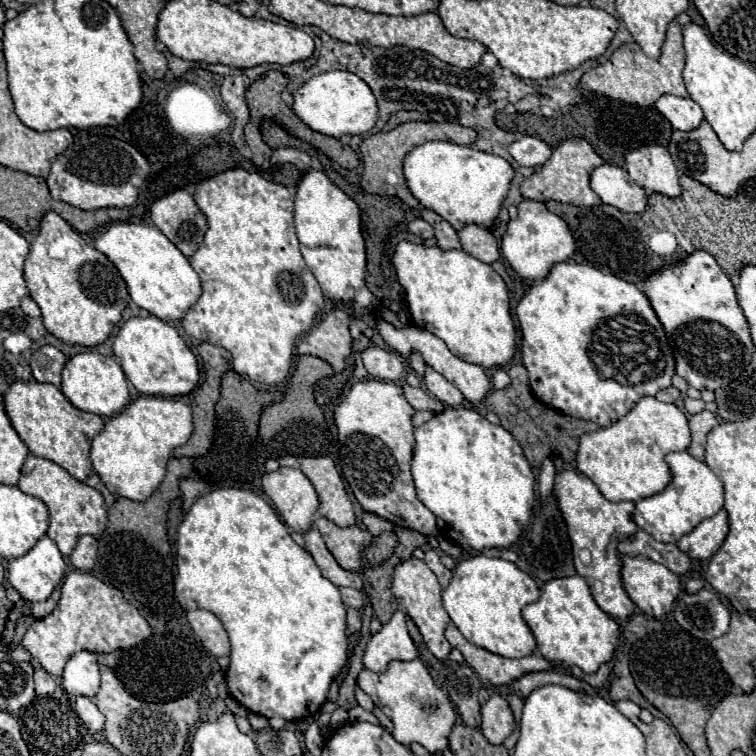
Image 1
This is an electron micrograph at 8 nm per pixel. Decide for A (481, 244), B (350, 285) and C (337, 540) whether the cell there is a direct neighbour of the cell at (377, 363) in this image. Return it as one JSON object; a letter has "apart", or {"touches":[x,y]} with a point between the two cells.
{"A":"apart","B":"apart","C":"apart"}

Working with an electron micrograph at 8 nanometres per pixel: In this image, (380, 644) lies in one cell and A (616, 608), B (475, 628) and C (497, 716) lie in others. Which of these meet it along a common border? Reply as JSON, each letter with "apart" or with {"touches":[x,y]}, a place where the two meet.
{"A":"apart","B":"apart","C":"apart"}

